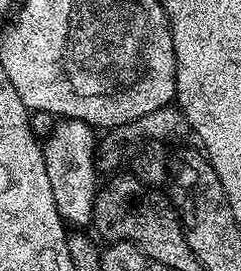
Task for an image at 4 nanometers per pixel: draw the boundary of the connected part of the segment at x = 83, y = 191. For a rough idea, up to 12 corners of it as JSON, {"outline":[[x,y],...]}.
{"outline":[[55,120],[42,154],[67,226],[100,188],[94,126]]}

